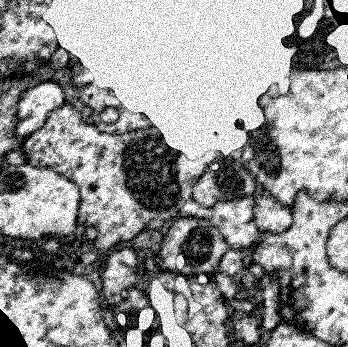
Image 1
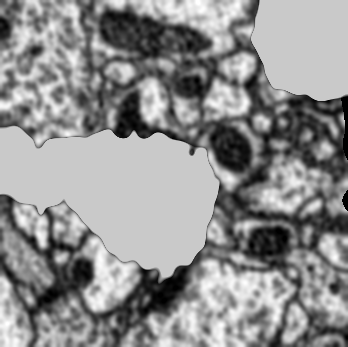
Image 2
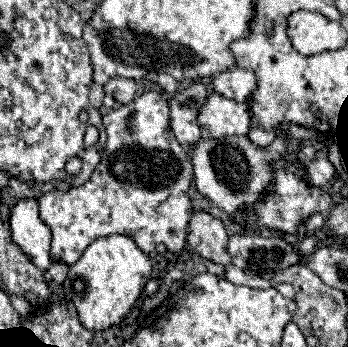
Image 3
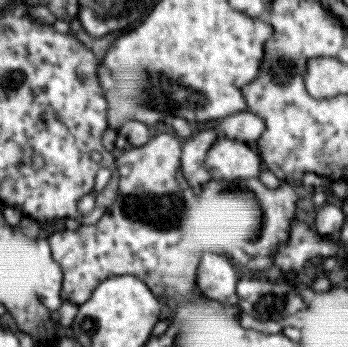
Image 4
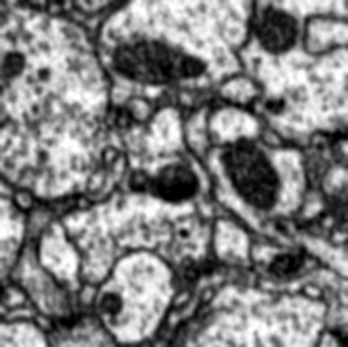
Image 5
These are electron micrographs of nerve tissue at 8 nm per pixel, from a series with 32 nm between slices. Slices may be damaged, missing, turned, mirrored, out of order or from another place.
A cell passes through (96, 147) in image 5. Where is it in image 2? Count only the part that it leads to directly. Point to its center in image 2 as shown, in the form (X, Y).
(9, 61)

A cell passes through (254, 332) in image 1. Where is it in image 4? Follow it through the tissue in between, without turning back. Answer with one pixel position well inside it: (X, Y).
(331, 219)

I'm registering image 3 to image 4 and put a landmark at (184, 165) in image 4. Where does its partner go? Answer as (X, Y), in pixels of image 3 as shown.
(172, 123)

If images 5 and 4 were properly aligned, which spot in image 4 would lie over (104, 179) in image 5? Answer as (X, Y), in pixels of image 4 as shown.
(96, 201)

